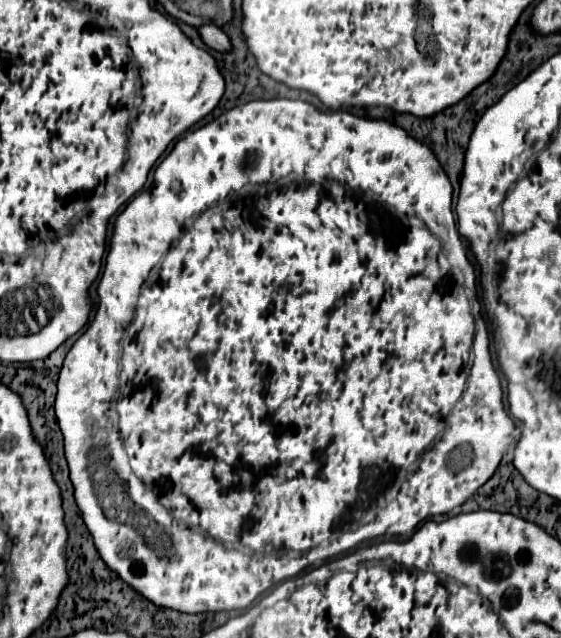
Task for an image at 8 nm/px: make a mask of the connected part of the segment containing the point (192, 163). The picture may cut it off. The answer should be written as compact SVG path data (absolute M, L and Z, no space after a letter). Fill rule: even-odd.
M268 99L268 101L250 101L244 105L238 105L226 113L222 113L218 119L188 131L182 135L174 149L168 153L168 157L156 167L154 171L154 185L146 193L138 193L126 209L120 213L114 225L114 235L110 239L110 251L106 257L106 269L102 273L102 279L96 287L96 293L100 301L104 301L104 309L112 313L112 317L120 317L120 345L88 345L88 333L84 333L74 347L68 351L60 379L58 379L58 395L56 395L56 417L62 429L64 437L64 453L70 467L70 481L74 485L74 497L78 503L78 509L82 511L84 523L94 539L94 545L102 557L102 561L108 565L112 573L116 573L126 585L130 585L136 593L140 593L144 599L152 601L156 607L180 611L180 613L218 613L218 611L238 611L250 607L264 591L270 587L296 577L304 569L344 555L360 543L370 539L390 539L390 537L406 537L414 533L414 529L430 515L446 515L454 507L468 501L498 469L506 449L520 437L522 429L514 423L514 419L504 411L502 403L502 385L500 377L492 365L489 349L489 333L487 321L481 312L481 304L477 296L477 279L475 265L470 259L468 243L460 237L454 215L452 215L452 185L450 179L434 155L434 151L424 145L422 141L408 135L402 127L398 127L392 121L386 119L366 119L360 115L354 115L346 109L336 111L320 111L308 101L300 99ZM114 471L118 477L116 489L106 491L106 473ZM336 529L352 529L346 531L338 541L332 541L326 547L320 547L320 543L328 541Z

